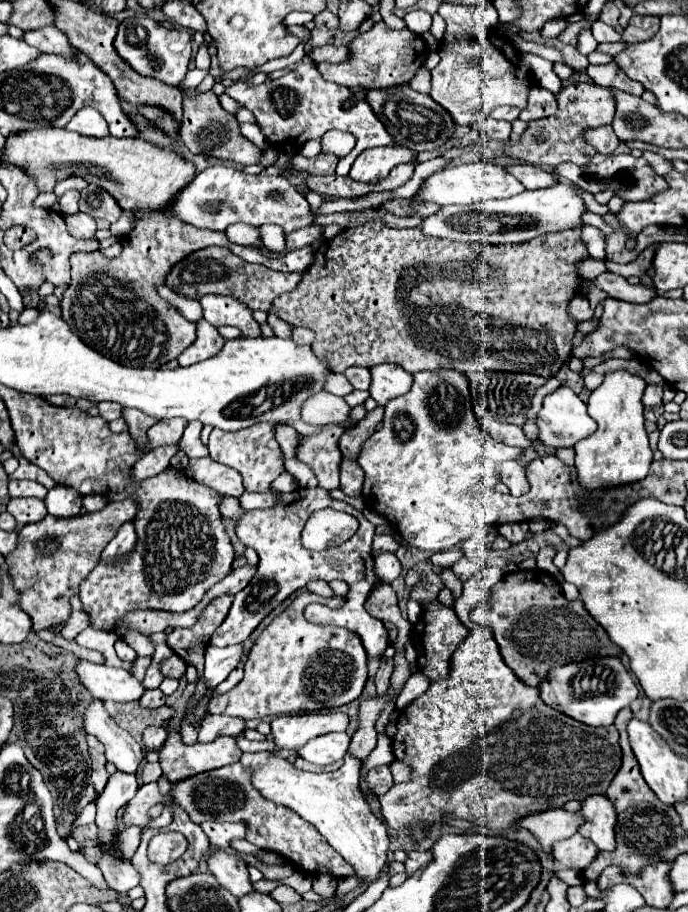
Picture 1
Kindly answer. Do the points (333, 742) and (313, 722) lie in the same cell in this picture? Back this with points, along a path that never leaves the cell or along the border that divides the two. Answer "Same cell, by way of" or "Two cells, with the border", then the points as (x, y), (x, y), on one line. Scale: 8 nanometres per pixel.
Two cells, with the border (297, 752), (308, 741), (320, 735), (345, 732)

